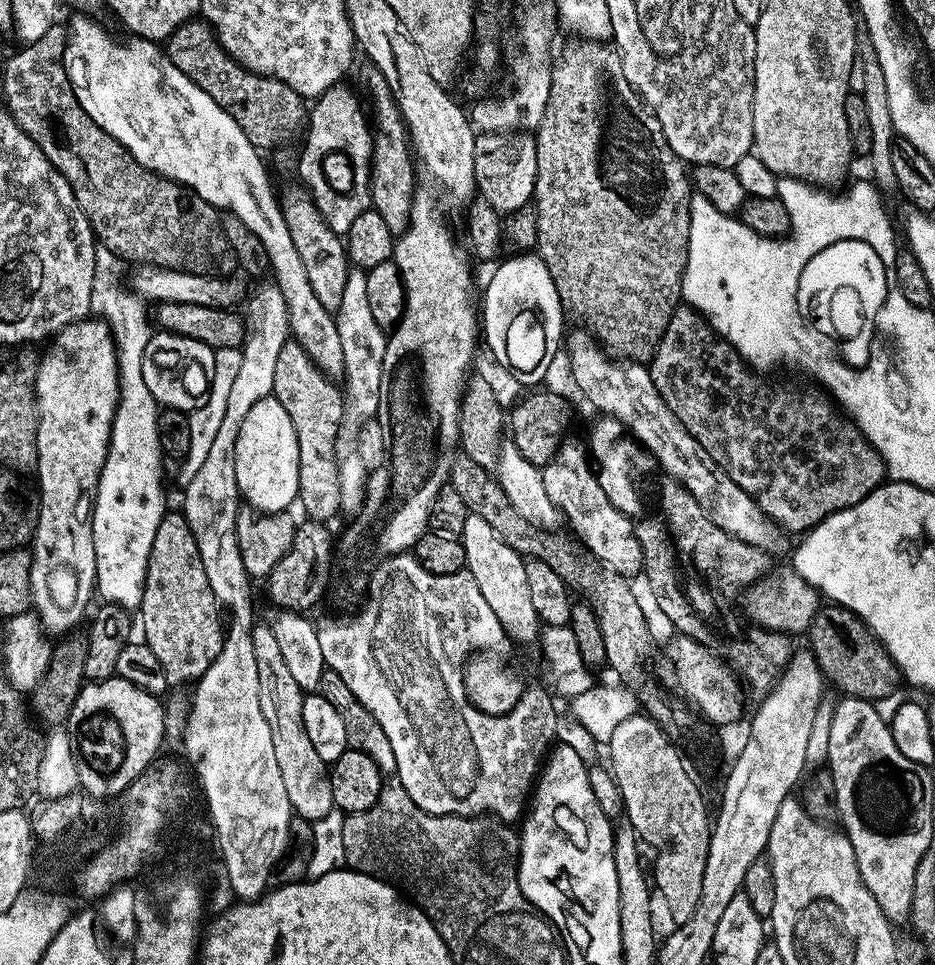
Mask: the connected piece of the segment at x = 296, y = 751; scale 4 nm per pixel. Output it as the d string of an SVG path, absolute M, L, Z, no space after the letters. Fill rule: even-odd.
M253 627L254 662L258 666L258 698L262 714L270 726L274 738L274 754L278 758L278 770L282 770L282 783L286 786L286 798L290 798L292 811L299 819L313 822L333 811L332 781L326 761L318 758L302 718L305 691L294 682L285 665L271 627Z

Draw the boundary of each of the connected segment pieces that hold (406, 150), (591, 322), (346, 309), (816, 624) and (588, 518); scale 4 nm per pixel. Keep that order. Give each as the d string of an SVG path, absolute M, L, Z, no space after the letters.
M373 71L371 75L372 112L376 115L372 137L372 166L368 177L371 208L382 214L386 227L392 231L393 237L398 237L408 229L412 197L415 196L418 187L418 176L414 171L414 156L410 151L410 137L405 125L400 122L392 124L392 116L394 120L398 109L395 100L392 99L392 92L388 89L388 83L381 72Z
M581 39L572 42L564 53L555 57L552 65L552 81L550 82L549 101L546 102L545 113L540 127L535 130L534 137L537 150L537 180L534 195L534 207L538 218L538 238L535 251L541 262L550 270L550 278L560 295L560 303L569 313L572 312L581 320L585 329L594 335L596 340L613 357L622 361L647 365L656 352L658 342L666 330L666 322L670 322L670 314L681 307L682 278L686 270L688 257L688 239L690 238L690 202L694 189L690 183L690 172L685 161L670 150L666 138L662 134L662 126L653 117L640 95L626 82L626 74L622 70L620 53L607 43Z
M363 271L348 273L346 288L342 290L342 306L334 314L338 335L342 340L343 361L342 395L344 397L344 416L340 426L340 436L355 437L361 424L375 417L382 382L382 358L386 354L385 329L370 318L370 302L366 299L366 275Z
M839 606L821 607L817 611L816 617L808 623L806 637L808 636L807 647L810 649L812 657L818 662L820 672L826 678L829 685L841 688L844 696L857 696L860 700L870 700L880 702L883 696L888 696L896 688L898 673L891 660L888 659L887 652L880 646L880 641L845 609Z
M561 443L551 460L540 468L542 486L546 486L550 502L554 502L561 517L572 527L573 534L584 543L581 545L592 556L615 572L639 573L643 555L633 521L610 504L605 491L599 486L599 478L590 463L589 453L581 448L576 444Z

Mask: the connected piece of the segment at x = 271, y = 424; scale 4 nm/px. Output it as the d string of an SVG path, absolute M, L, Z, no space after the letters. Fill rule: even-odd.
M273 395L255 402L241 424L237 438L237 486L249 509L271 514L291 509L297 503L298 442L290 416Z

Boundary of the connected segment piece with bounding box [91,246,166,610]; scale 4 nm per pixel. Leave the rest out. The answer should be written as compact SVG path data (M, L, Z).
M106 247L96 249L96 286L92 290L93 309L106 321L116 341L116 369L120 371L120 397L112 423L108 453L99 472L96 499L92 506L91 534L94 536L96 592L105 603L129 610L139 609L145 586L150 549L155 531L162 522L164 484L160 481L162 453L154 394L142 382L142 358L154 328L145 301L131 290L123 292L112 283L120 276L122 261Z

